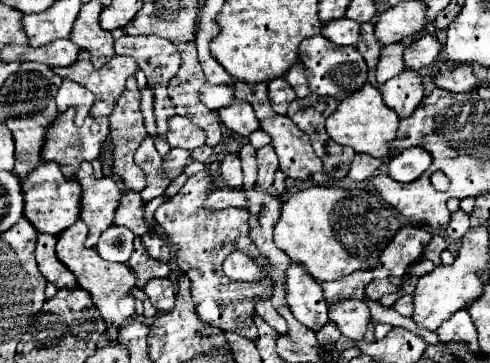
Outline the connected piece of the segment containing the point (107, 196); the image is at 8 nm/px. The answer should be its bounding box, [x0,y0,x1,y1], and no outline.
[73,163,123,247]

